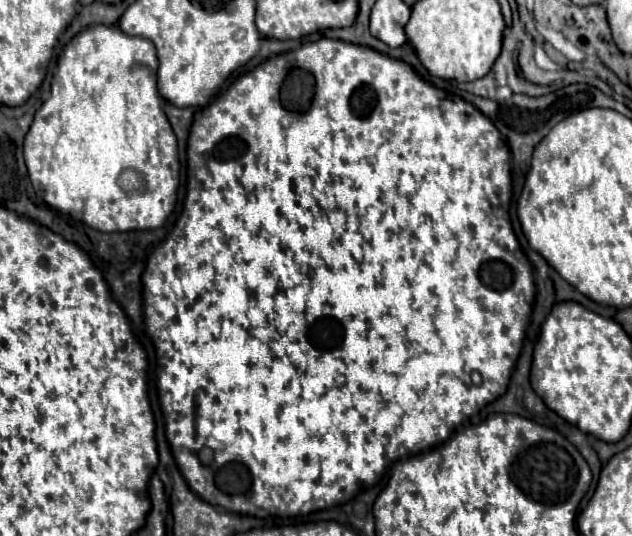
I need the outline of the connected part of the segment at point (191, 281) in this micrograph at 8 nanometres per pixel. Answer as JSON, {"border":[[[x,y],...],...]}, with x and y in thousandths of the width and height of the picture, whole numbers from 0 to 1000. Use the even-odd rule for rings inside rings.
{"border":[[[508,69],[497,78],[483,78],[465,97],[440,101],[440,104],[410,119],[399,132],[381,140],[329,201],[313,209],[307,216],[307,231],[304,231],[304,243],[297,254],[297,358],[294,358],[291,396],[285,399],[269,440],[247,463],[247,474],[234,485],[234,496],[225,511],[228,601],[231,601],[231,627],[234,631],[225,631],[228,638],[222,634],[222,646],[231,660],[231,731],[237,739],[237,757],[244,765],[244,757],[253,761],[253,754],[256,754],[259,780],[263,780],[263,817],[269,821],[275,858],[278,858],[288,888],[294,892],[301,914],[313,918],[313,925],[320,925],[320,933],[326,933],[329,940],[348,944],[361,955],[405,963],[405,966],[424,966],[424,963],[465,966],[465,963],[491,959],[500,951],[519,951],[532,940],[551,937],[573,907],[592,903],[620,862],[627,862],[639,851],[649,851],[649,847],[680,843],[680,836],[690,836],[693,828],[706,825],[712,817],[712,810],[734,784],[741,784],[747,772],[753,772],[763,757],[769,757],[778,746],[785,746],[788,739],[794,739],[804,724],[813,679],[823,664],[826,638],[829,638],[829,612],[835,604],[835,590],[842,578],[829,541],[845,537],[842,534],[845,515],[842,515],[839,489],[832,481],[816,481],[810,474],[812,468],[821,465],[821,453],[804,401],[807,366],[810,366],[807,276],[804,276],[797,254],[782,239],[775,220],[766,216],[744,190],[725,183],[725,179],[718,190],[706,172],[671,153],[642,116],[620,112],[620,108],[614,108],[595,93],[579,90],[579,86],[563,86],[563,82],[551,82],[541,75],[522,75],[517,69]],[[316,213],[326,213],[323,235],[313,231]],[[313,377],[320,377],[320,422],[313,422]],[[307,429],[313,429],[313,444],[320,437],[316,474],[288,474],[288,466],[307,463],[307,444],[310,444]],[[750,690],[756,690],[763,698],[763,709],[766,709],[763,720],[747,720],[744,698]]]}

